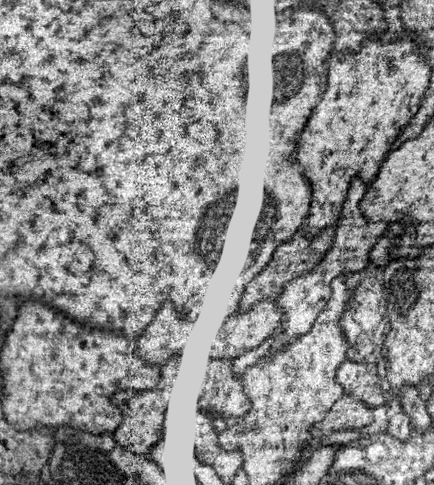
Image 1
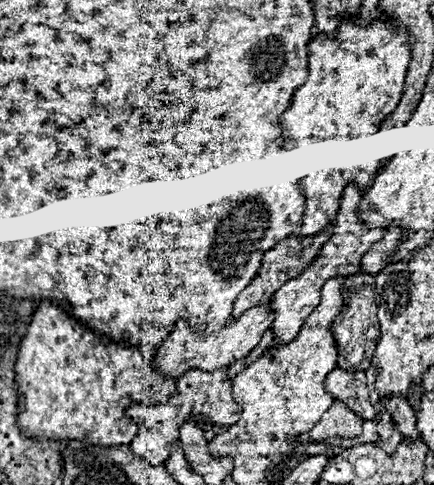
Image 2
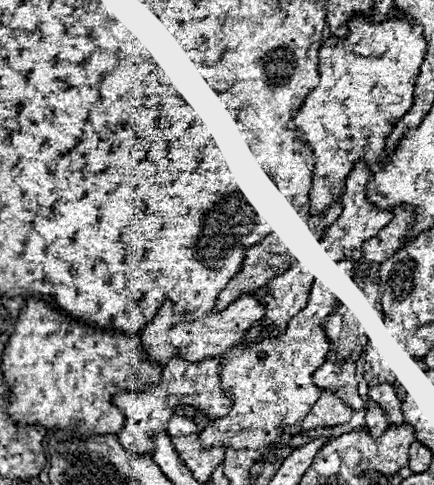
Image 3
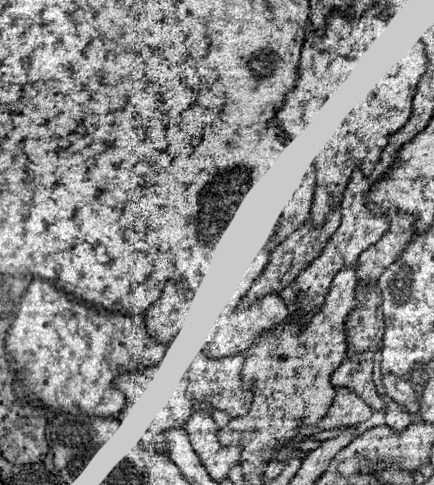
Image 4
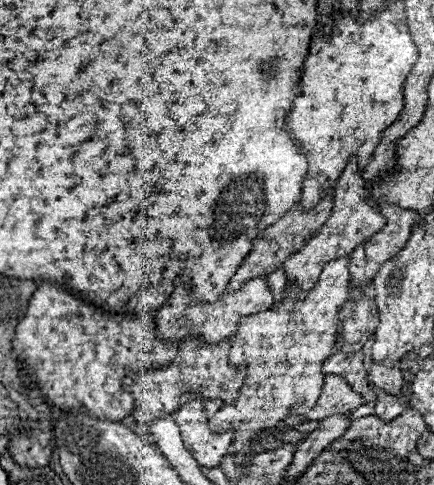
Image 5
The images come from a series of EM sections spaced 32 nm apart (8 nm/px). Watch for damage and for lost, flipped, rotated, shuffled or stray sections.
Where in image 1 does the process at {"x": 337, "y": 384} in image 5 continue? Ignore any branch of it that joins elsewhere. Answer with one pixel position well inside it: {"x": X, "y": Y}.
{"x": 350, "y": 413}

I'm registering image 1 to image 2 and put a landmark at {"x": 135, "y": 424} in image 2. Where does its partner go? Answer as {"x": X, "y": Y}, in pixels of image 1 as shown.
{"x": 120, "y": 408}

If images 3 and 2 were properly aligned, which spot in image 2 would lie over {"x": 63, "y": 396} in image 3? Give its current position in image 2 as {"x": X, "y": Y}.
{"x": 77, "y": 402}

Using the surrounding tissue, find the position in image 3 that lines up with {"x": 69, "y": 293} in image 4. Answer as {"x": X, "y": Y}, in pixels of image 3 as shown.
{"x": 66, "y": 308}

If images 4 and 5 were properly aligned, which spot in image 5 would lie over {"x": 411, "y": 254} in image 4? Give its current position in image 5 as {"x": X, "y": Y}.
{"x": 407, "y": 251}

